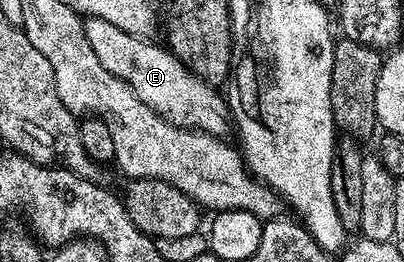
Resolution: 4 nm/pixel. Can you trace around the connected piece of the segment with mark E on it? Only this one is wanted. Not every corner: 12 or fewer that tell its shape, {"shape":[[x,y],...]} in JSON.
{"shape":[[109,21],[89,49],[153,113],[226,136],[231,108],[166,46]]}

